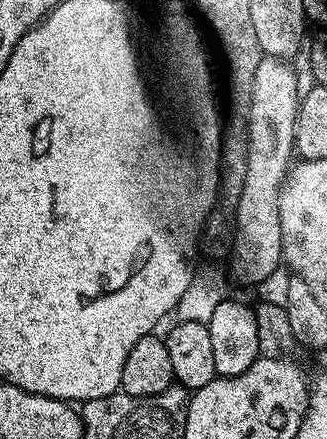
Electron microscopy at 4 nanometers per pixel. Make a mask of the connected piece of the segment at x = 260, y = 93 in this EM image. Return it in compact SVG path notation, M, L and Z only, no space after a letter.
M263 56L260 68L256 70L256 84L252 87L252 111L250 112L250 143L248 149L248 176L244 181L244 192L240 195L240 207L236 211L236 227L234 228L234 251L232 262L234 261L234 273L238 277L243 277L246 281L266 281L274 272L278 265L283 264L282 259L282 232L280 231L280 193L282 185L286 182L286 174L289 173L292 162L295 160L294 132L296 131L296 115L298 114L298 103L300 100L300 88L298 89L298 73L293 69L289 60L281 57Z

